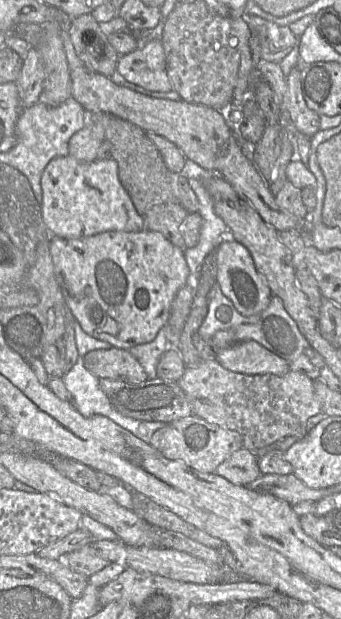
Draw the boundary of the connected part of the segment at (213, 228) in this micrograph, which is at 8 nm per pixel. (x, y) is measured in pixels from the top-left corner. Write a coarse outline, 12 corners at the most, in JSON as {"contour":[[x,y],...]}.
{"contour":[[188,177],[199,202],[202,226],[198,243],[184,250],[195,281],[206,256],[228,237],[203,183]]}

